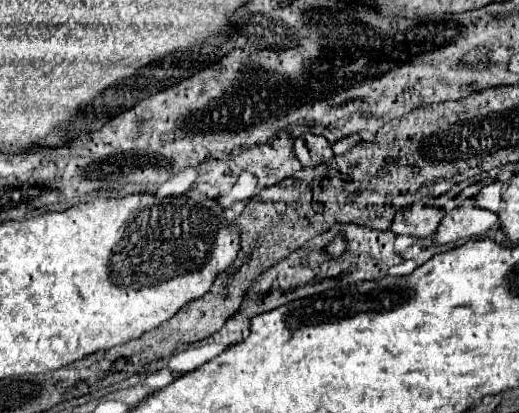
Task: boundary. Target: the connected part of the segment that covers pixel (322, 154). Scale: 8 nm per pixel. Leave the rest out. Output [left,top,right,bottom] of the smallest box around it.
[294,133,334,167]

